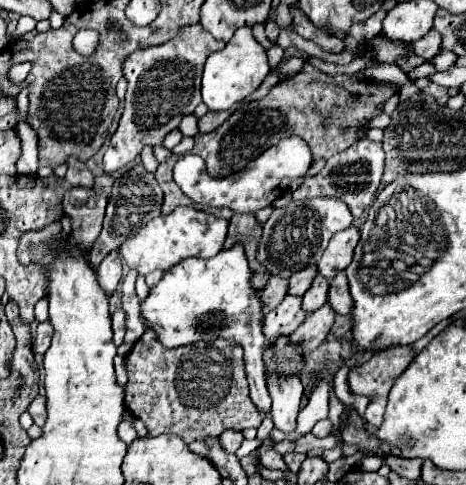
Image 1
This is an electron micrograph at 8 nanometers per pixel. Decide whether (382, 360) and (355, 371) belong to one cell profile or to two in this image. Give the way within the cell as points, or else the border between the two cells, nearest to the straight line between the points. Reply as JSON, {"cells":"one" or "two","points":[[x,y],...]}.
{"cells":"one","points":[[373,362]]}

